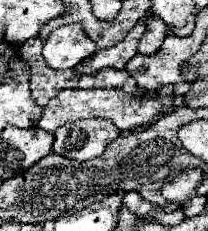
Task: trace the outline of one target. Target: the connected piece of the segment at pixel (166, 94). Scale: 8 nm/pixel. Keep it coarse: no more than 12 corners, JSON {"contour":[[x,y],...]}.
{"contour":[[173,86],[67,88],[43,108],[39,128],[55,132],[69,120],[107,118],[121,132],[153,124]]}

